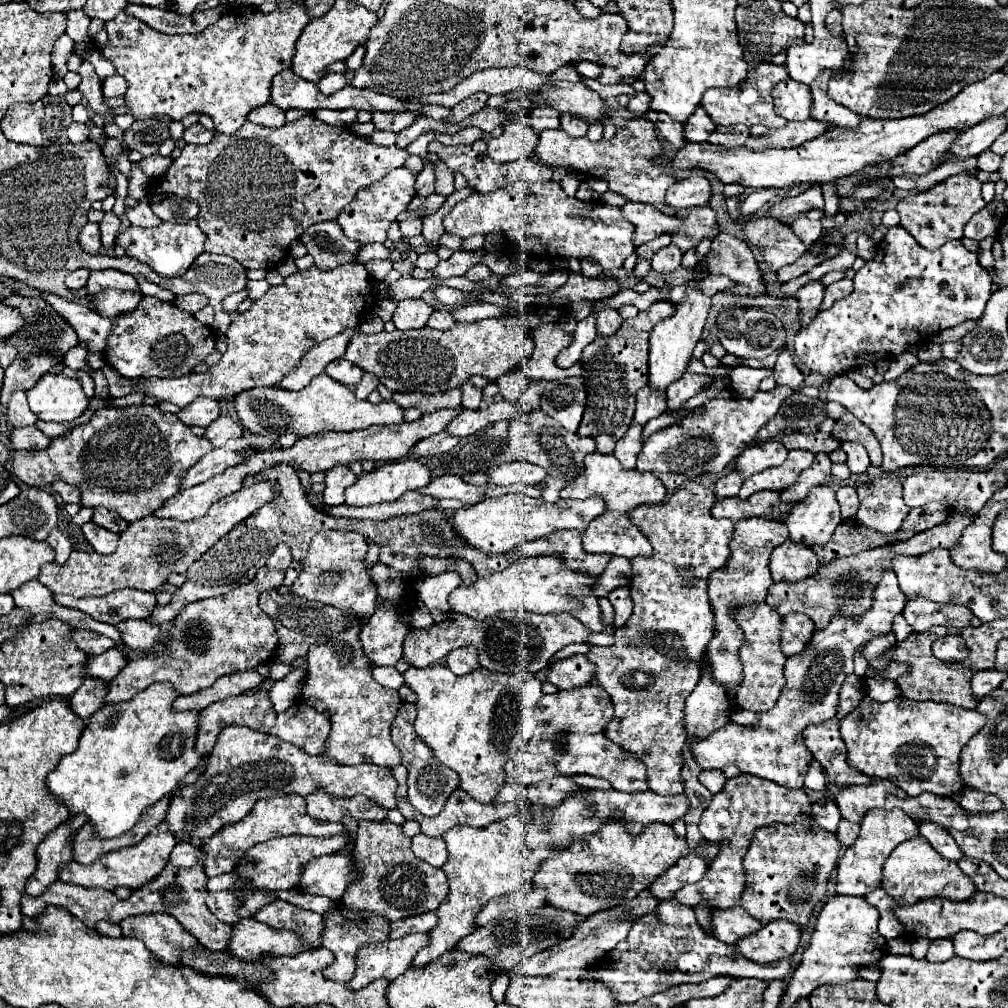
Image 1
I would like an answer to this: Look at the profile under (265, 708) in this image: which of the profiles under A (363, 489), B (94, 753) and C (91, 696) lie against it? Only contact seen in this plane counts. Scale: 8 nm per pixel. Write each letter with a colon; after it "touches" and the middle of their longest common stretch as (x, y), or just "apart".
A: apart
B: touches (196, 737)
C: apart

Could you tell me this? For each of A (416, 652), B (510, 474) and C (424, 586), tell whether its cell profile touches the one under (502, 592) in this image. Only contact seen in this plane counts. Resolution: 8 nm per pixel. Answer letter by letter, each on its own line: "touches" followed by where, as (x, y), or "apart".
A: touches (524, 611)
B: apart
C: touches (449, 594)

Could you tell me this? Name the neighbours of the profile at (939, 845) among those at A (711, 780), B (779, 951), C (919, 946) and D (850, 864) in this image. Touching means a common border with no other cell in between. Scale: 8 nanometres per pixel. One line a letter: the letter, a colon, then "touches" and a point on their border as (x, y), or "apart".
A: apart
B: apart
C: apart
D: touches (917, 826)

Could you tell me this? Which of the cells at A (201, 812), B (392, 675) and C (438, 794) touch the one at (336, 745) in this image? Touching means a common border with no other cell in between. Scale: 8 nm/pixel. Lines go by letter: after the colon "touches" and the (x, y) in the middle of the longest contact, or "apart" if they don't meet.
A: touches (357, 764)
B: touches (377, 681)
C: touches (391, 736)

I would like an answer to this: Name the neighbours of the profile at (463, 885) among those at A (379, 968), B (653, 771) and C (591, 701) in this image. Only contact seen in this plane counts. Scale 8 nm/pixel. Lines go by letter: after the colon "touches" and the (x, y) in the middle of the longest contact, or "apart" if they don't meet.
A: touches (419, 950)
B: touches (664, 795)
C: touches (629, 792)

